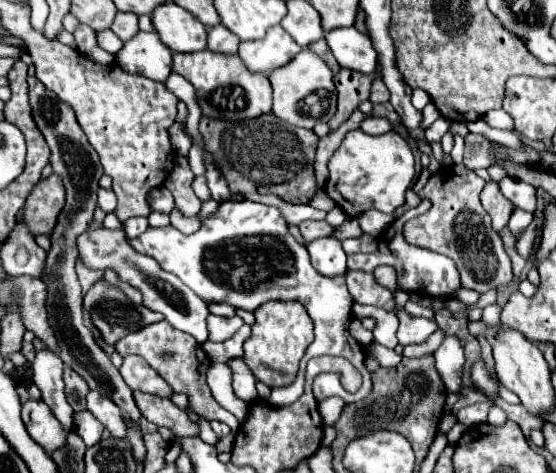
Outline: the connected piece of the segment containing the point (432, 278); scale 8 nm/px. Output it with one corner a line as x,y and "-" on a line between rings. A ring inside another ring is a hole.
421,201
419,207
415,209
409,209
405,211
399,219
395,219
389,229
377,239
377,251
373,253
349,253
347,255
347,267
351,271
365,271
365,273
373,273
375,267
379,265
391,265
395,271
397,271
397,289
399,291
417,291
417,293
425,293
429,297
441,297
441,299
449,299
453,297
459,289
461,289
461,283
459,283
459,277
457,277
457,267
453,265
453,261
449,261
449,257
445,255
437,255
429,249
421,249
421,247
415,247
415,245
409,245
405,239
403,239
403,225
417,217
419,213
427,211
431,205
429,201

